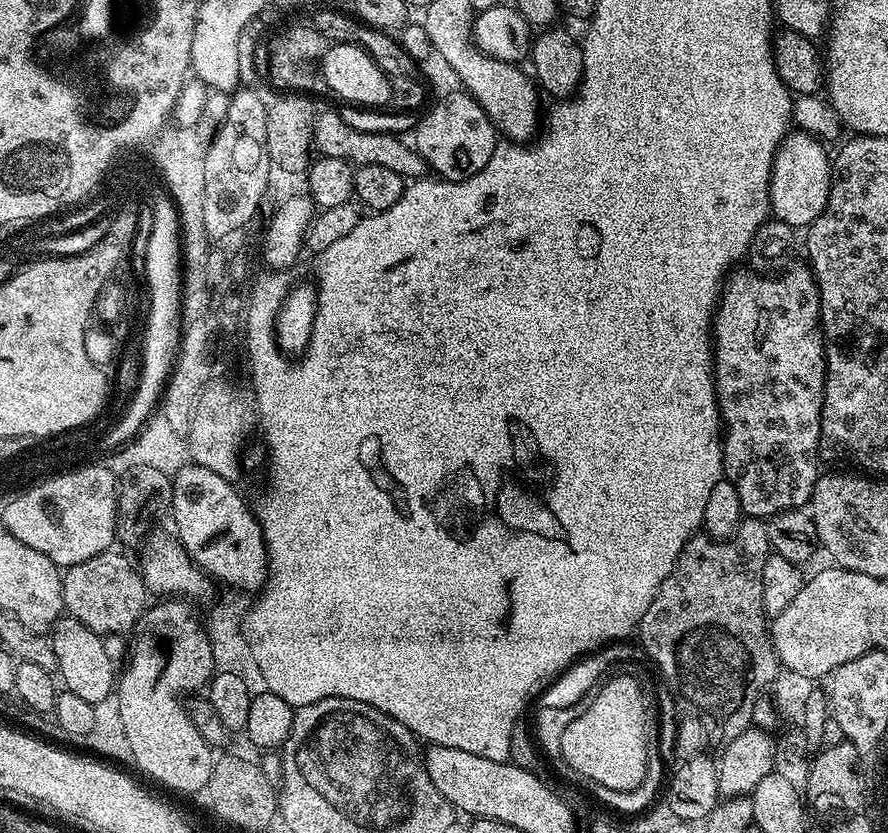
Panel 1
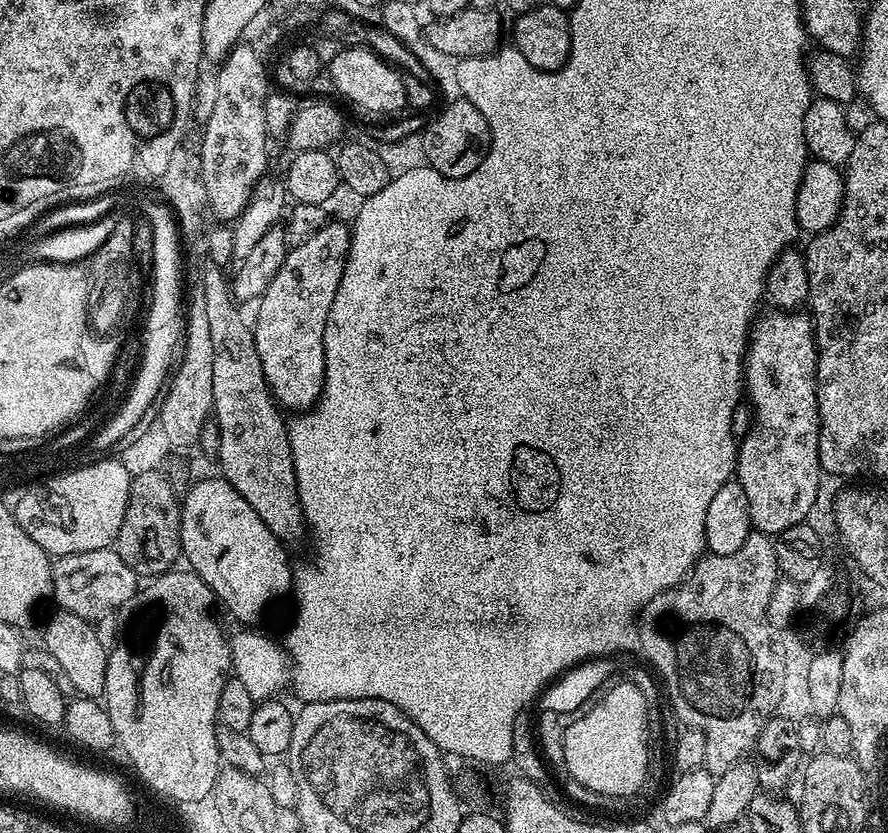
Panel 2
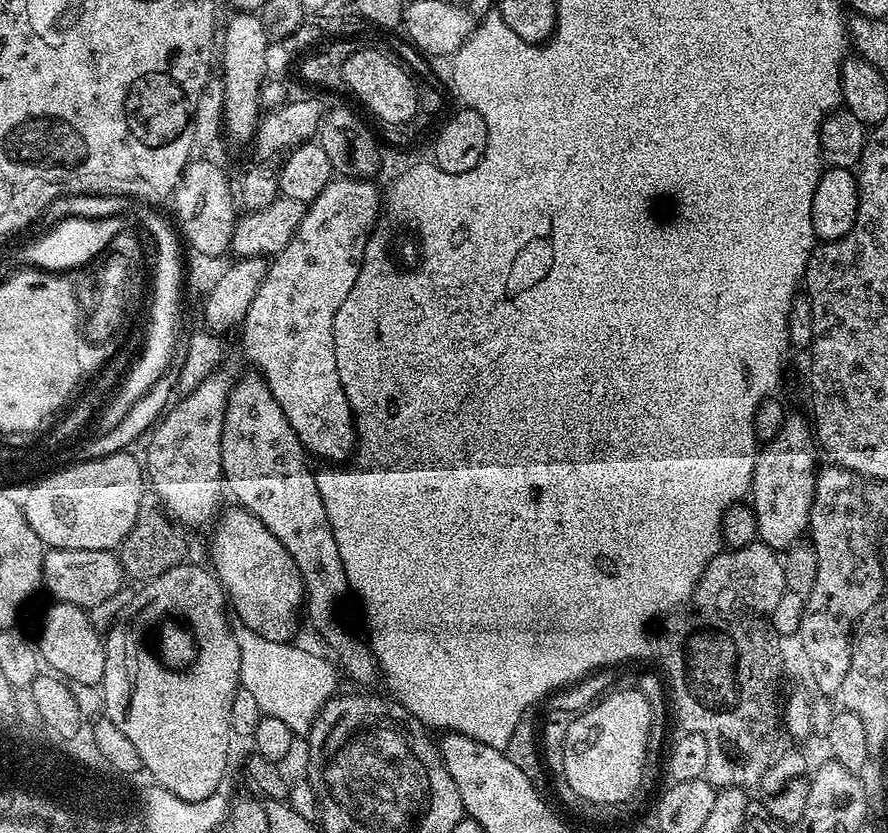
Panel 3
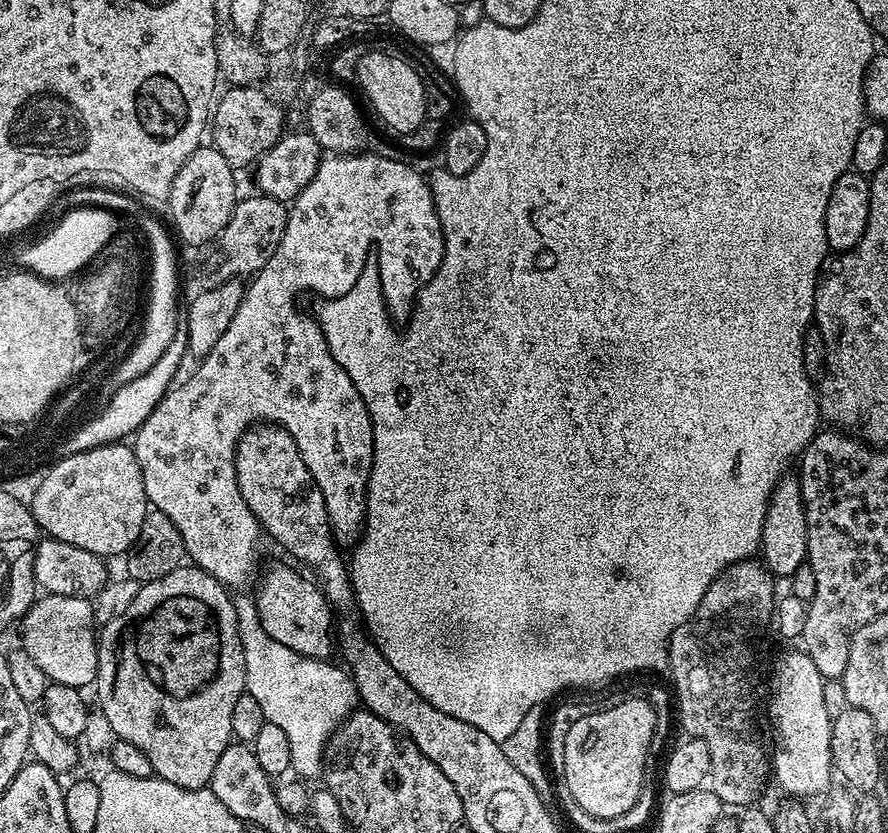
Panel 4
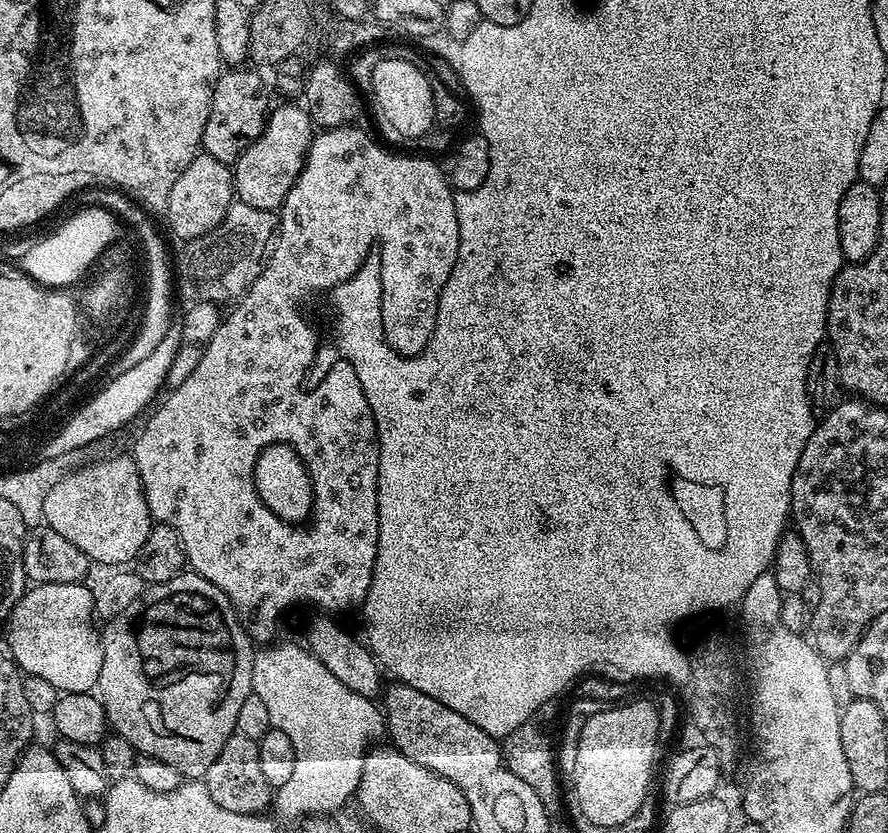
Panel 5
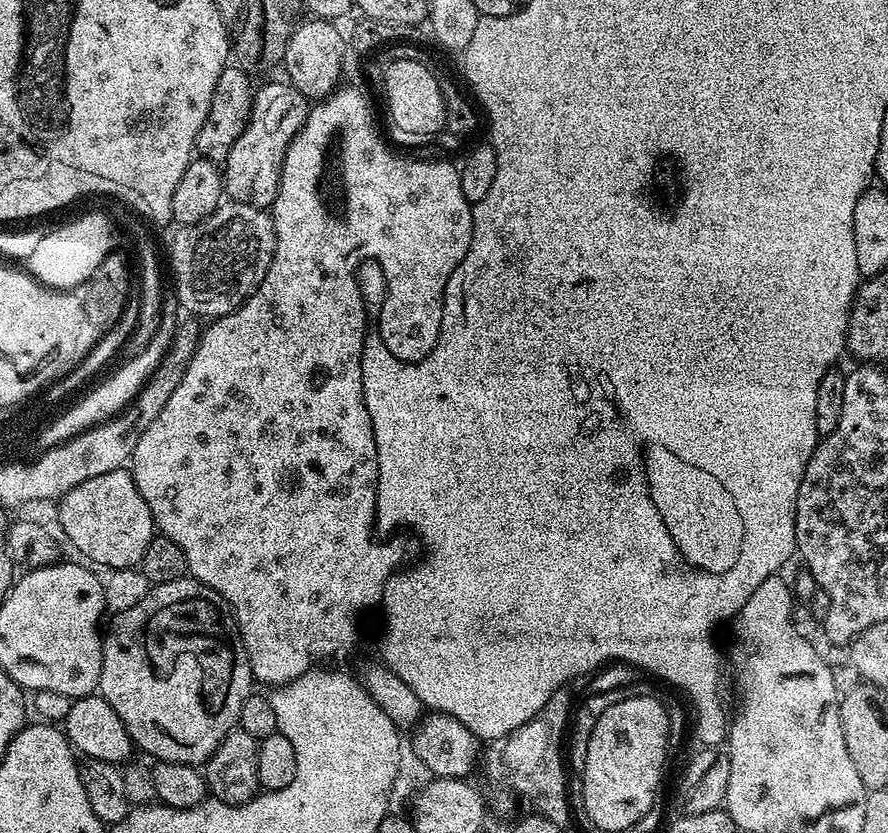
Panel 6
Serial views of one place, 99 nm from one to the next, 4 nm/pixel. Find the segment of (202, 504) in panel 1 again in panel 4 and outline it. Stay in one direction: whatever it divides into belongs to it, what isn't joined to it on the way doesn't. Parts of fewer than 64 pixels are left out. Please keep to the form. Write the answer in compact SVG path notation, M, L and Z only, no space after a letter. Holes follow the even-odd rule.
M288 564L265 567L255 585L256 613L262 622L262 630L266 630L274 642L282 642L282 646L290 646L290 650L306 658L331 661L334 656L333 610L316 581Z

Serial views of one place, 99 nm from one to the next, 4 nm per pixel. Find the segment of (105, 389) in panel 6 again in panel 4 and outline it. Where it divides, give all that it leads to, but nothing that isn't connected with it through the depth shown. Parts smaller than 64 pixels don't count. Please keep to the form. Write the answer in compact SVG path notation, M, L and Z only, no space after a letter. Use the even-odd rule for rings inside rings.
M182 306L176 312L174 338L171 339L170 345L166 346L166 351L161 358L158 358L150 370L142 374L140 378L136 378L126 386L122 386L121 390L116 391L108 401L106 412L97 414L99 419L95 424L88 425L88 428L84 428L81 433L73 431L69 440L64 445L59 445L59 455L73 456L103 444L119 443L131 437L140 428L142 422L153 413L154 407L175 383L176 374L179 372L184 358L188 356L188 344L189 314L187 307Z

